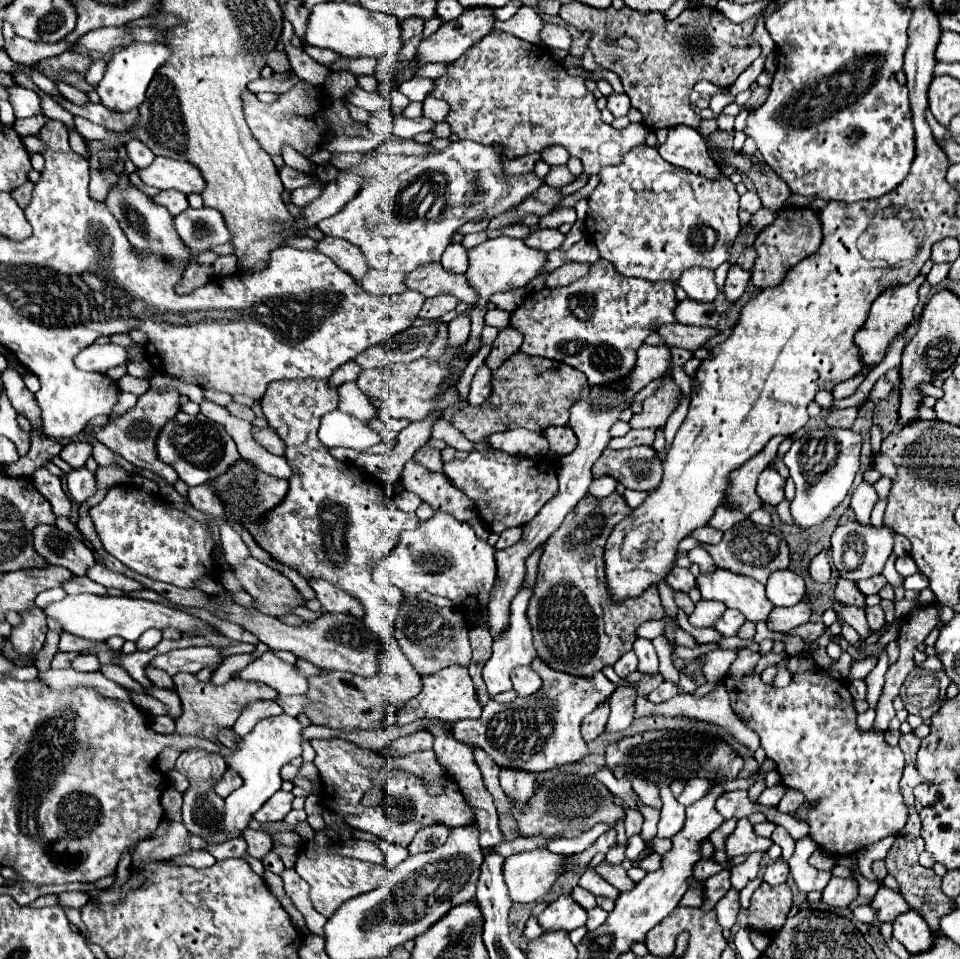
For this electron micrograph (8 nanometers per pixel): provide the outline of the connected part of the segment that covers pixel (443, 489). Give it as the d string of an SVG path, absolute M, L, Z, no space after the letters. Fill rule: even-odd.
M409 460L409 464L405 464L401 470L401 484L405 490L415 492L433 510L447 512L461 522L477 514L473 502L463 492L453 488L453 484L445 480L441 472L429 472L413 460Z

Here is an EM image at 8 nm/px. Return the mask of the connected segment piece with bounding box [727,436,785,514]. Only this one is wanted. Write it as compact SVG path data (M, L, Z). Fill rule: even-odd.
M775 436L769 440L769 444L749 462L745 462L739 470L731 474L731 486L727 492L727 502L733 504L733 508L751 514L753 510L761 508L761 500L755 496L755 484L757 476L769 466L769 462L775 458L779 444L783 442L783 436Z

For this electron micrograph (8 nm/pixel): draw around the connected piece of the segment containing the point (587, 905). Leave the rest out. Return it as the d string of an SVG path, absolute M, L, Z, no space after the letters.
M575 886L575 888L571 890L571 896L573 896L573 900L577 900L577 904L581 904L581 908L585 908L585 910L591 910L591 908L597 906L595 896L593 896L591 892L583 890L581 886Z

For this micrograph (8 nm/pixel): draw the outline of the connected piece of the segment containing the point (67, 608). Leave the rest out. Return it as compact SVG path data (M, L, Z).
M93 594L65 596L61 602L49 604L45 614L57 618L65 632L69 632L69 634L77 632L75 636L95 640L95 642L105 642L111 636L121 636L125 640L135 642L149 628L157 628L157 630L173 628L179 632L195 630L197 636L205 638L211 644L219 644L219 646L225 644L225 640L227 640L227 636L223 636L217 630L207 628L205 622L201 622L199 618L195 618L183 610L175 610L175 608L169 608L165 604L157 604L151 600L135 600L135 598L125 598L125 596L93 596Z

